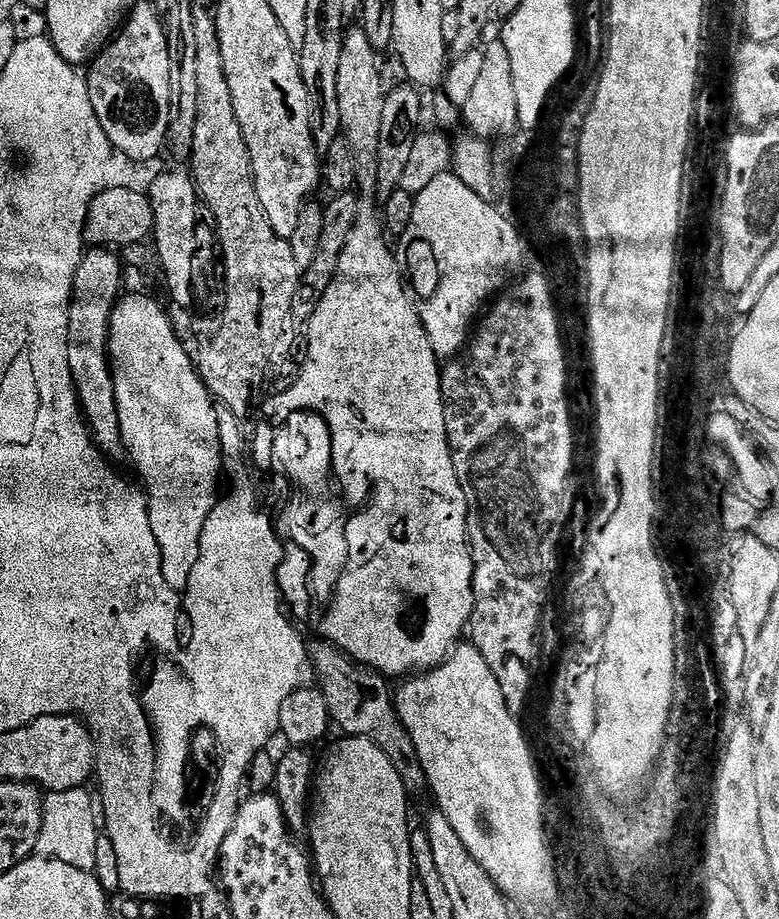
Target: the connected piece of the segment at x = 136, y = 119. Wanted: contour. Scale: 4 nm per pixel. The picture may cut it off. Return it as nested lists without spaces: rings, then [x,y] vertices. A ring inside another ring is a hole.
[[[121,31],[86,72],[90,102],[113,149],[132,160],[152,160],[165,147],[170,122],[168,33]]]

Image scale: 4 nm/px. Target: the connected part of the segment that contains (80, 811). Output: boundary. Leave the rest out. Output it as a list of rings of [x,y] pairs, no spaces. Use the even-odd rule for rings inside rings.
[[[82,787],[48,792],[43,797],[42,830],[38,834],[35,855],[44,856],[48,860],[66,862],[66,866],[78,866],[78,870],[91,873],[97,871],[96,851],[100,848],[101,836],[98,831],[98,804],[93,793],[91,796],[88,791],[87,787]]]

